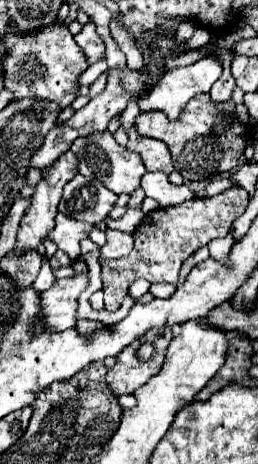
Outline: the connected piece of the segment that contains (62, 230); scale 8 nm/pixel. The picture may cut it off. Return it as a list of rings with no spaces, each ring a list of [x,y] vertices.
[[[58,213],[56,215],[56,227],[50,231],[48,239],[52,239],[58,245],[58,249],[66,251],[70,259],[78,259],[80,257],[80,241],[90,235],[92,227],[94,225],[74,221],[74,219]]]

